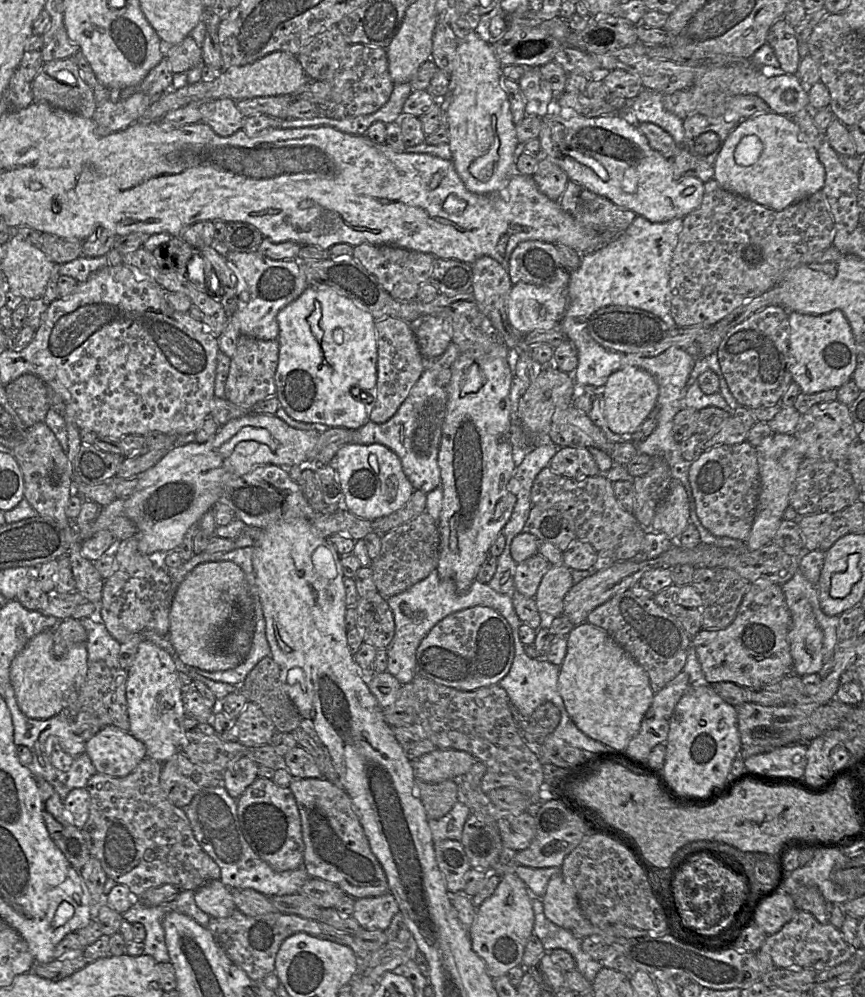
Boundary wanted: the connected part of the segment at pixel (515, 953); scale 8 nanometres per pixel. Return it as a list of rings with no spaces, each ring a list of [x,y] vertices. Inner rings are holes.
[[[514,871],[505,872],[494,893],[477,908],[476,917],[469,929],[472,948],[484,960],[487,973],[492,979],[507,975],[511,969],[522,964],[534,923],[528,887]]]

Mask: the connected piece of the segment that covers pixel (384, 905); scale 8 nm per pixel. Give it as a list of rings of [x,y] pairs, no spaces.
[[[389,892],[381,896],[355,899],[352,916],[364,929],[385,931],[398,912],[399,905]]]

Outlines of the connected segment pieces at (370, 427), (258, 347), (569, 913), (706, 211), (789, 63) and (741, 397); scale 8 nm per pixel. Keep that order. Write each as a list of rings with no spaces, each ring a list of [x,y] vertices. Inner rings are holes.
[[[451,342],[447,347],[446,351],[436,359],[425,359],[425,369],[420,376],[419,380],[411,389],[408,397],[401,404],[398,411],[393,417],[384,423],[374,423],[368,421],[360,429],[353,431],[353,444],[382,444],[392,450],[401,460],[403,472],[407,479],[413,486],[415,490],[422,491],[428,494],[432,490],[440,486],[440,469],[438,466],[438,452],[442,433],[442,424],[446,415],[446,405],[448,400],[448,395],[446,388],[440,387],[436,384],[436,376],[440,369],[450,368],[454,361],[460,355],[461,351],[458,346]],[[432,360],[432,365],[426,368],[426,362]]]
[[[241,335],[235,355],[231,358],[230,371],[225,386],[225,399],[240,407],[250,409],[256,403],[276,396],[275,372],[279,359],[277,340],[259,340]]]
[[[562,874],[551,877],[542,903],[545,916],[564,929],[571,930],[579,920],[586,918],[573,888],[566,883]]]
[[[714,179],[704,183],[700,206],[682,221],[669,281],[670,312],[678,327],[715,325],[743,303],[778,284],[791,269],[816,258],[835,237],[835,222],[821,191],[777,211],[721,188]]]
[[[783,18],[778,19],[769,29],[766,44],[773,49],[783,72],[796,74],[800,55],[795,27],[792,27]]]
[[[767,306],[730,328],[722,339],[717,349],[718,361],[731,394],[741,406],[776,405],[791,383],[788,314],[782,306]]]

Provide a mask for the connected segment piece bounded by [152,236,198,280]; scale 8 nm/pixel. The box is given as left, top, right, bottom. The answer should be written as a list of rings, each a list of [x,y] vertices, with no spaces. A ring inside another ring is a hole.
[[[181,236],[172,237],[152,251],[160,270],[174,271],[189,280],[188,264],[198,249],[185,242]]]

